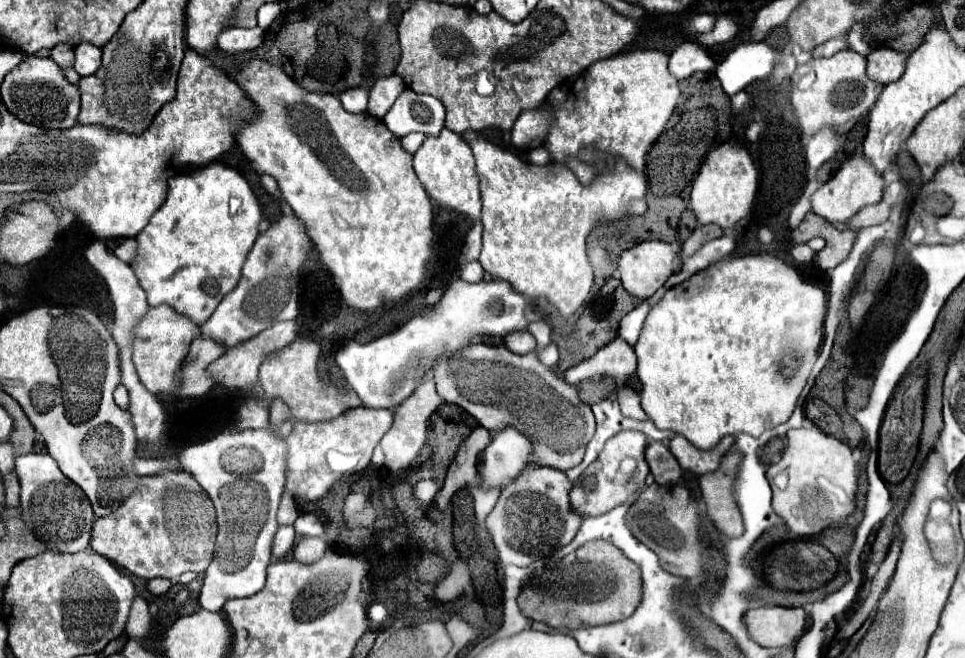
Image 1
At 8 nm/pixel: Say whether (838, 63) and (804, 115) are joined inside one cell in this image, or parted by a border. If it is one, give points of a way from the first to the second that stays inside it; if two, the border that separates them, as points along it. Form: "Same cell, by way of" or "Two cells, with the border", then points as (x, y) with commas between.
Same cell, by way of (823, 91)

